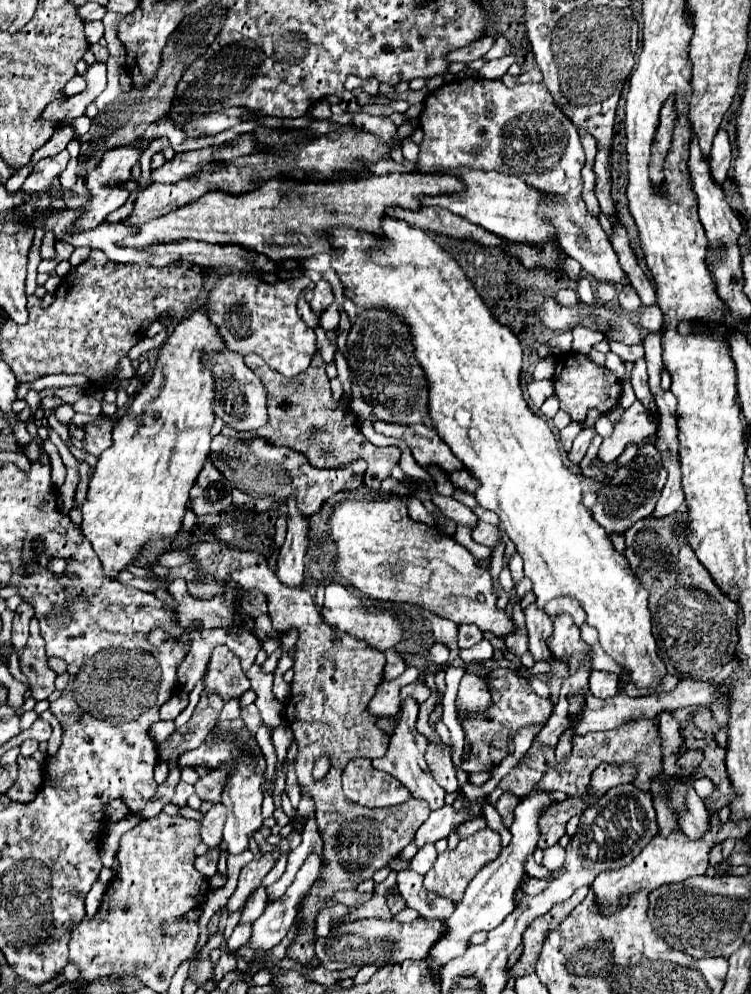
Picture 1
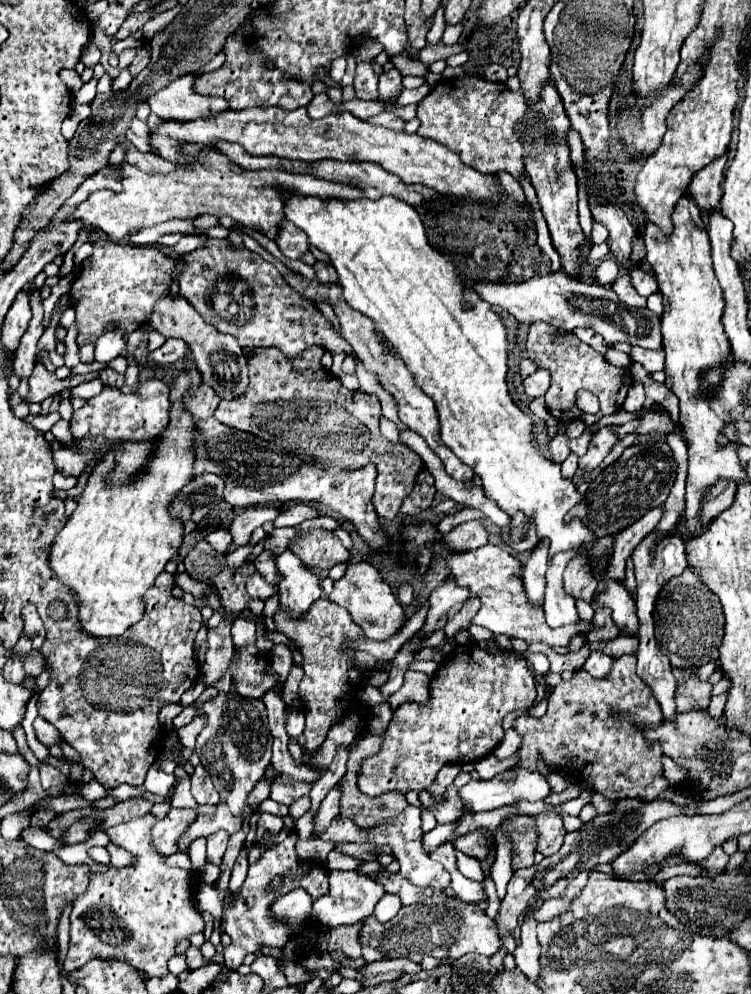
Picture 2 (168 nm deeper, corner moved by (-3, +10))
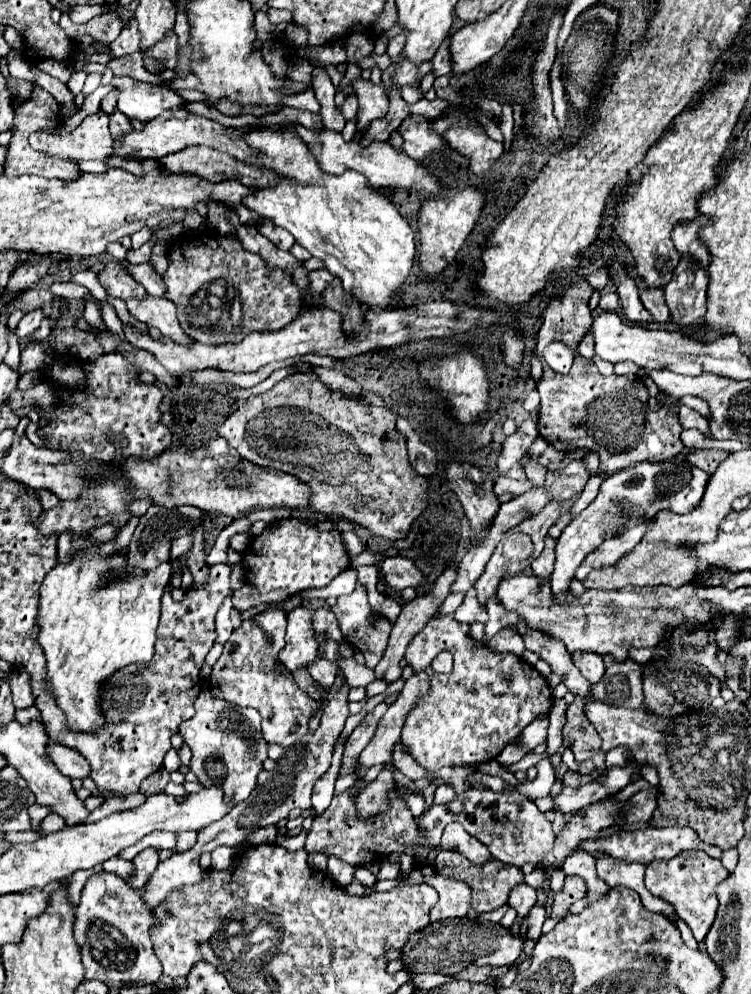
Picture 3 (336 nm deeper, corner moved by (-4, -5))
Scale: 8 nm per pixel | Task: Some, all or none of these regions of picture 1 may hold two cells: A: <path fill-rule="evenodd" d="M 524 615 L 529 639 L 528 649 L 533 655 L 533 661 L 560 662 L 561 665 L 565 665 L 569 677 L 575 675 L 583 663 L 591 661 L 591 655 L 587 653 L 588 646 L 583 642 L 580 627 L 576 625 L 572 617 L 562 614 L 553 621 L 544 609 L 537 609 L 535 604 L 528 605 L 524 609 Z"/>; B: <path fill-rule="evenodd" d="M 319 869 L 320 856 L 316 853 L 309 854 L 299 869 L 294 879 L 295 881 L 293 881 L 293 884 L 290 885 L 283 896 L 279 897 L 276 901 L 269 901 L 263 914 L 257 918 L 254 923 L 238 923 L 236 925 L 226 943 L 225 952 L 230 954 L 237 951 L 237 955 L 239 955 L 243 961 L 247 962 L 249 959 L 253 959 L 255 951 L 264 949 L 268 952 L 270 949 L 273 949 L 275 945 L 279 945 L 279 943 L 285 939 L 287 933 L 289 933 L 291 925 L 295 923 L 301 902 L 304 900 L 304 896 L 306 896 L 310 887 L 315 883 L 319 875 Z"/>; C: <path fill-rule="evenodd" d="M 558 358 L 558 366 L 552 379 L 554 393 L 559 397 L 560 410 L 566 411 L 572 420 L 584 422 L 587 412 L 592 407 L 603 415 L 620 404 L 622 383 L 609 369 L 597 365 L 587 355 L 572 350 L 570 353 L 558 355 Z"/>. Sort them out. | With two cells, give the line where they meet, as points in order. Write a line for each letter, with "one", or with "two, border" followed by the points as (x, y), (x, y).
A: two, border (553, 621), (553, 628), (549, 638), (549, 649), (552, 659)
B: two, border (252, 923), (250, 937), (236, 950)
C: one

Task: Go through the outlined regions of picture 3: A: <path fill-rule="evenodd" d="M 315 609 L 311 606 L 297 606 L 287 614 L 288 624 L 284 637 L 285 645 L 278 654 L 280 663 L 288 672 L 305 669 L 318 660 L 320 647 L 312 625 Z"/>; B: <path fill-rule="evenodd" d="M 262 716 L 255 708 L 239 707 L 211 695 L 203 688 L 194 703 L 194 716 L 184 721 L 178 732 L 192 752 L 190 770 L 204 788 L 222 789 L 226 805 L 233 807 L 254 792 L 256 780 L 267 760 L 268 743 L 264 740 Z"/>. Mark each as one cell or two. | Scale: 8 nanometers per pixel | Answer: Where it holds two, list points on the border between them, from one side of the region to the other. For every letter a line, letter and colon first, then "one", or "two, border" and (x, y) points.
A: one
B: one

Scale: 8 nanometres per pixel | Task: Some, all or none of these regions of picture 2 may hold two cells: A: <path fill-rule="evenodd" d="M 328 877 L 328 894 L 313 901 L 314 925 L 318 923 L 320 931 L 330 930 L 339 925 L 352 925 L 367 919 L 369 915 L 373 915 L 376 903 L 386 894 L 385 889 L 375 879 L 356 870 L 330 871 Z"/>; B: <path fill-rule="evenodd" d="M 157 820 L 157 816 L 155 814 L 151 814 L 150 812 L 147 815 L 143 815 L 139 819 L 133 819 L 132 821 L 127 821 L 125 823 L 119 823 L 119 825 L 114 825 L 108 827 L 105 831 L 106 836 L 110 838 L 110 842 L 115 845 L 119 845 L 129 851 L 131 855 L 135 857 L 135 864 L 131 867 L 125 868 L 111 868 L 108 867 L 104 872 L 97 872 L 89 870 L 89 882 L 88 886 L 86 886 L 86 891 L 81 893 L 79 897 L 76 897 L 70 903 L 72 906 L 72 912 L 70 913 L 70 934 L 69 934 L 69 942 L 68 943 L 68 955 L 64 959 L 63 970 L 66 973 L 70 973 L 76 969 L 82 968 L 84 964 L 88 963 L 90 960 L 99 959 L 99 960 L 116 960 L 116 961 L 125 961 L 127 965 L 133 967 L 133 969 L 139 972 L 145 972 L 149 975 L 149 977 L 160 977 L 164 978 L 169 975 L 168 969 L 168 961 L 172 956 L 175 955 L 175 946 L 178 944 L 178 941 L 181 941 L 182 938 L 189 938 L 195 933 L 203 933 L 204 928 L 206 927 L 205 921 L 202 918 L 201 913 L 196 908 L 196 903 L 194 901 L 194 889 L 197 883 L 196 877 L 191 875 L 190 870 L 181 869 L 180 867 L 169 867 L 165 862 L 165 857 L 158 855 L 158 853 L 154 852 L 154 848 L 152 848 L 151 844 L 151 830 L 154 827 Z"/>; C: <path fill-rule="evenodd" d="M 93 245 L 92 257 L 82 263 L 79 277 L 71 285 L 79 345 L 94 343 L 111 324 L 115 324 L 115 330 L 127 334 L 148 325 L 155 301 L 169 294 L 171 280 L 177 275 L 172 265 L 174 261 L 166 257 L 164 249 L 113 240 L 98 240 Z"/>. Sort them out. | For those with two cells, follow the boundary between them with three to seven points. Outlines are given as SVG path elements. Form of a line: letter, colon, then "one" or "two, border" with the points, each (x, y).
A: one
B: one
C: one

